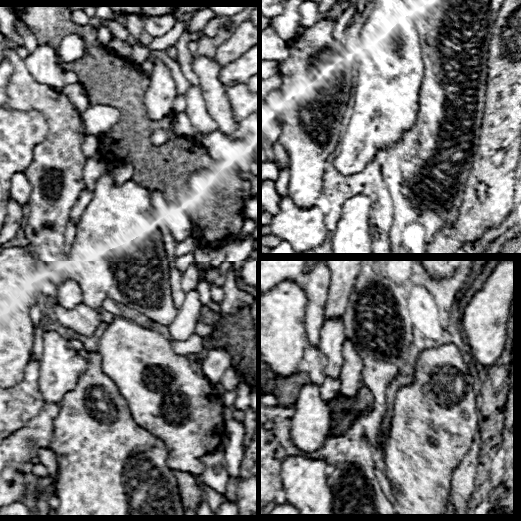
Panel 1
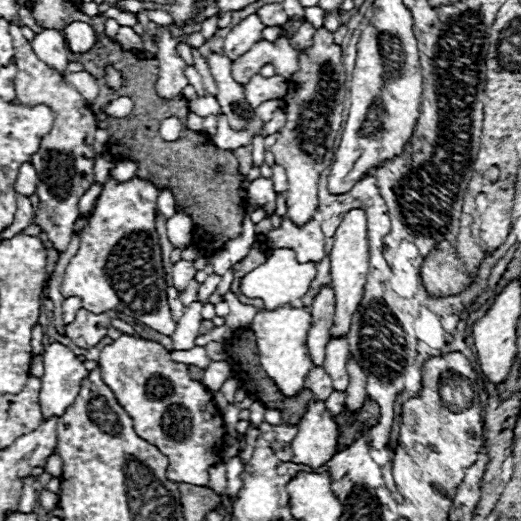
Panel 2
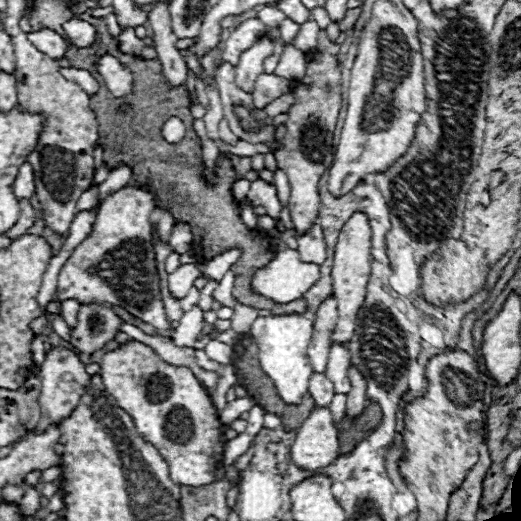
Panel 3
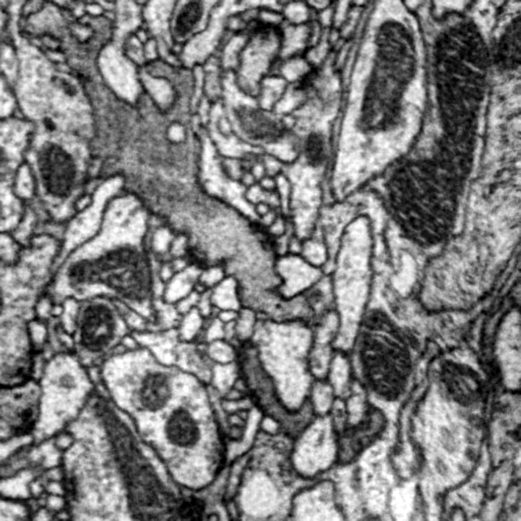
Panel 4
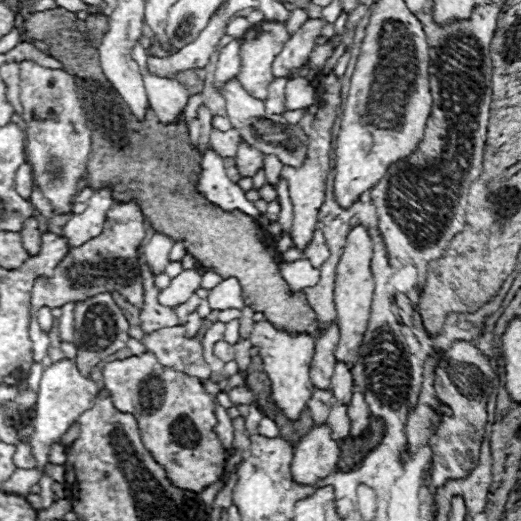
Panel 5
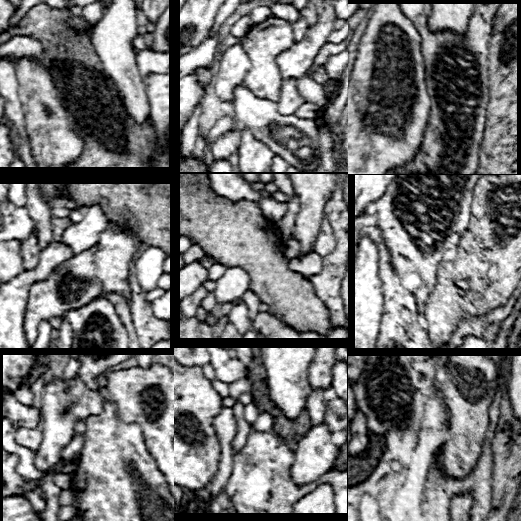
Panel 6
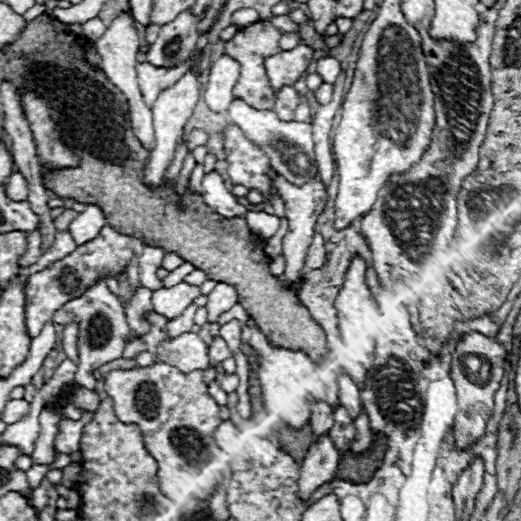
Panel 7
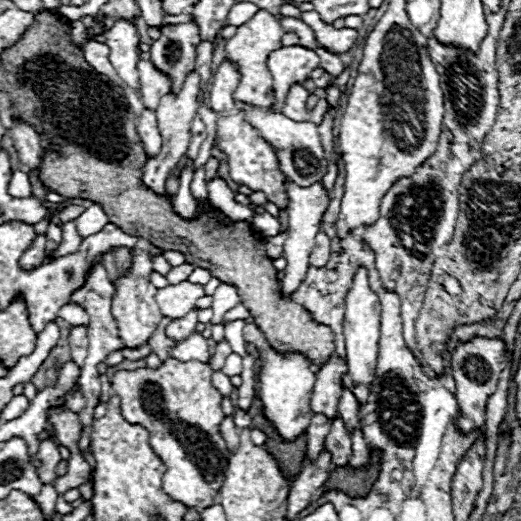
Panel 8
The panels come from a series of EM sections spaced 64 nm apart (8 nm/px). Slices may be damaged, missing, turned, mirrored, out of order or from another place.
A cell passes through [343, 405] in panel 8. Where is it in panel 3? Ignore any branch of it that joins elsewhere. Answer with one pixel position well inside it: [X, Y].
[339, 362]

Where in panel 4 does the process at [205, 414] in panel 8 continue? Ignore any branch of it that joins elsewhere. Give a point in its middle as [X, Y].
[172, 409]

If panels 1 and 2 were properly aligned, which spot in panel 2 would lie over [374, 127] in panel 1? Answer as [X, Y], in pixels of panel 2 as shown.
[369, 138]

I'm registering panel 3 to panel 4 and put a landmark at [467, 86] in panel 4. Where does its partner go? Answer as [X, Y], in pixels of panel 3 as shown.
[467, 86]

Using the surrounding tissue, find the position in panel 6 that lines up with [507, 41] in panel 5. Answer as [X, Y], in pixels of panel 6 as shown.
[502, 44]

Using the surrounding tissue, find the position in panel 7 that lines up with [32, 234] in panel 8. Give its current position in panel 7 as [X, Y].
[28, 238]

